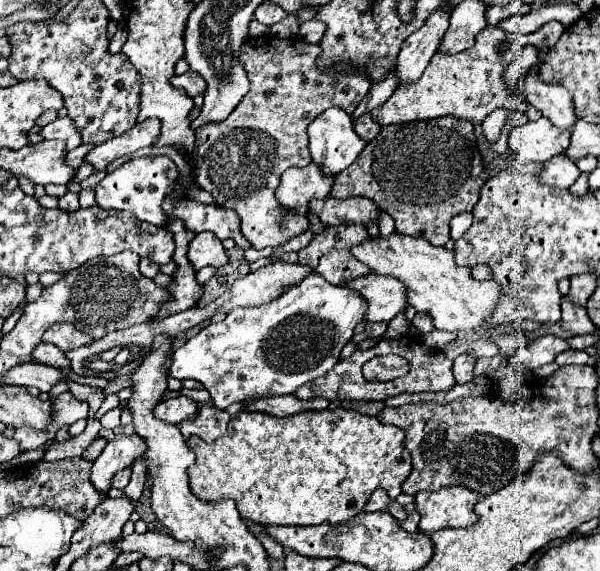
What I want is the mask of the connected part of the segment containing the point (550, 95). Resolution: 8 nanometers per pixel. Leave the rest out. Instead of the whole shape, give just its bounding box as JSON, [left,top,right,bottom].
[523,55,577,129]

